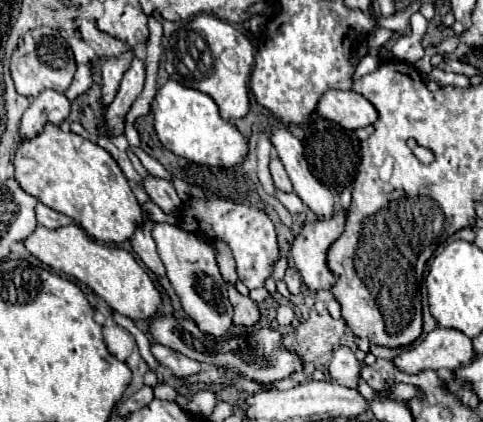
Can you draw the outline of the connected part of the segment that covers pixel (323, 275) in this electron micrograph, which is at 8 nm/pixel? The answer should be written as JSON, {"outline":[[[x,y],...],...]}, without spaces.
{"outline":[[[343,207],[329,217],[329,221],[303,223],[295,241],[291,245],[291,257],[295,267],[299,269],[305,285],[311,291],[329,289],[335,283],[335,275],[327,269],[325,253],[329,245],[343,233],[345,227],[345,211]]]}

